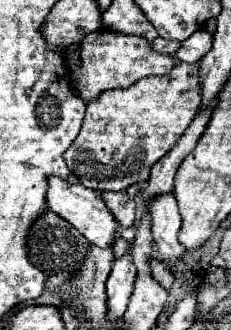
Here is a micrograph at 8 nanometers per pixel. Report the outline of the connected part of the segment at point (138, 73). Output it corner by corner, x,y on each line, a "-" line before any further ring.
100,29
86,35
86,39
80,45
82,45
82,67
78,79
72,83
72,91
86,103
94,101
102,91
120,89
120,87
126,89
134,85
138,79
150,75
166,75
174,67
170,55
152,51
150,41
140,39
136,35
120,35

